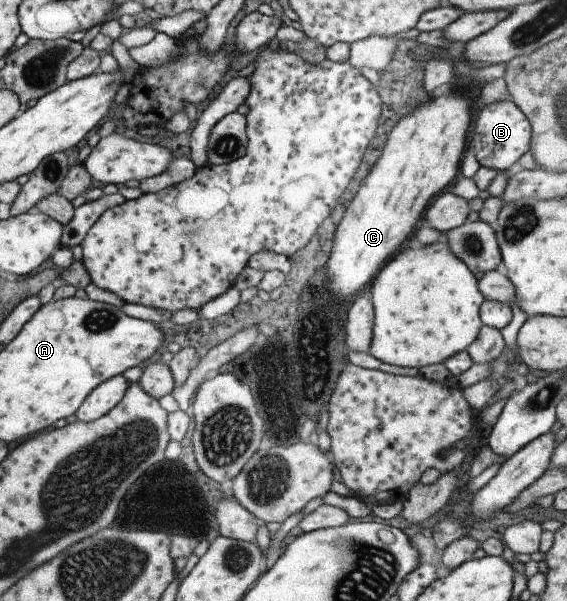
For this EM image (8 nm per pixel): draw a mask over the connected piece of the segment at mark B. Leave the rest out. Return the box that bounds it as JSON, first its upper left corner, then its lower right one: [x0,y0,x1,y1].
[468,99,530,173]

